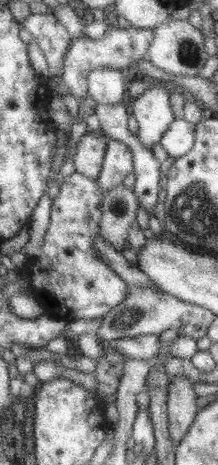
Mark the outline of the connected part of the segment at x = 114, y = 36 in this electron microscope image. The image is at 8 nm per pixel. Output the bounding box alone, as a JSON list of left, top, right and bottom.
[63,26,154,101]

